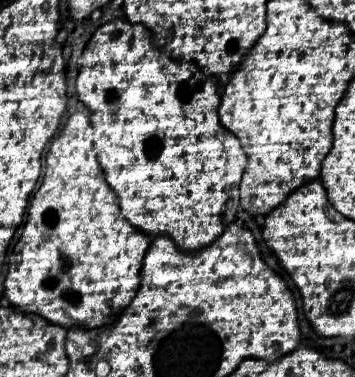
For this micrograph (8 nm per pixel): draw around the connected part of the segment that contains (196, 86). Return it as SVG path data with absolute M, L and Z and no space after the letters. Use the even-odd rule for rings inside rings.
M111 20L95 30L91 40L87 42L83 56L81 56L81 68L77 76L77 96L79 100L91 110L91 138L93 138L93 148L95 156L105 172L105 178L113 192L117 192L117 204L119 204L119 216L127 218L135 228L157 236L157 234L167 234L169 238L175 240L175 244L181 250L199 250L201 246L211 244L215 238L221 236L221 232L235 220L237 208L239 208L239 182L247 166L247 156L239 144L239 138L231 134L227 128L221 126L217 108L221 104L221 90L219 90L219 78L211 72L201 70L195 62L185 62L185 60L175 60L171 54L161 52L159 48L153 46L151 32L143 28L141 24L129 24L127 20Z

